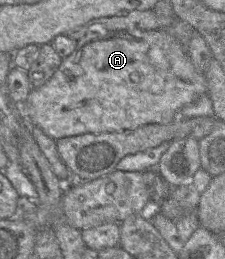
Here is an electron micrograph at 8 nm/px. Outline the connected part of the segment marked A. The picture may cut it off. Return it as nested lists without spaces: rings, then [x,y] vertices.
[[[91,25],[77,40],[75,50],[62,59],[53,76],[41,87],[31,89],[22,109],[32,125],[57,141],[81,134],[123,132],[147,124],[167,124],[179,117],[184,106],[204,94],[208,94],[204,74],[195,68],[186,50],[168,30],[109,31],[103,25]]]

